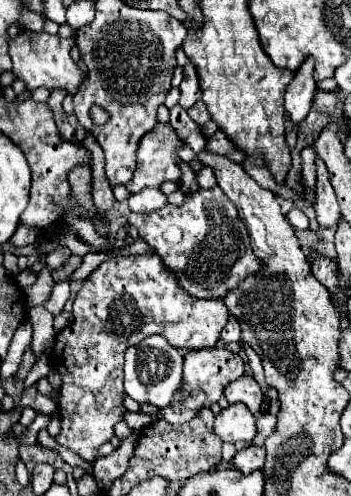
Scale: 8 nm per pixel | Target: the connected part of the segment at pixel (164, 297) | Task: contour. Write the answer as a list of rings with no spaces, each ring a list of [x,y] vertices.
[[[158,255],[110,257],[108,261],[100,263],[82,283],[82,289],[72,305],[72,323],[56,335],[54,347],[50,351],[50,367],[62,377],[60,399],[58,399],[62,431],[56,437],[56,441],[72,449],[84,461],[94,463],[98,457],[98,447],[114,437],[114,425],[122,421],[124,413],[128,411],[124,407],[126,391],[122,387],[122,365],[126,349],[150,335],[162,335],[174,347],[184,347],[184,349],[214,347],[216,341],[220,339],[220,331],[224,329],[228,317],[230,315],[222,299],[200,301],[188,295],[176,283],[176,275],[172,275],[172,271],[164,267]]]

